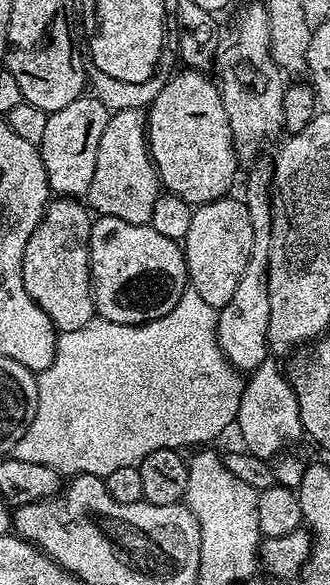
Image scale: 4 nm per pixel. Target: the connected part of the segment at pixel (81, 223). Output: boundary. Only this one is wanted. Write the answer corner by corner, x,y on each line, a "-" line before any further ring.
66,196
56,197
48,201
47,210
41,216
37,228
29,236
29,244
25,244
25,256
23,257
23,279
25,280
25,292
53,320
56,331
73,332
73,328
85,328
91,319
96,317
95,292
91,284
91,224
93,214
79,198

